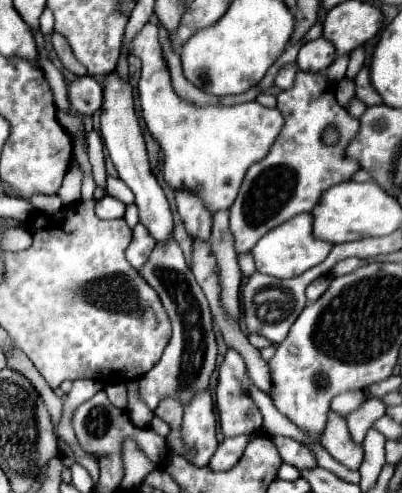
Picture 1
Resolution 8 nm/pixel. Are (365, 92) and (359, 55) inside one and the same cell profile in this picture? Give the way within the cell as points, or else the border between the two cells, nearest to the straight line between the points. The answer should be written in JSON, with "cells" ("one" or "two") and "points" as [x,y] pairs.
{"cells":"two","points":[[354,81],[355,77],[358,75],[358,72],[364,66]]}

